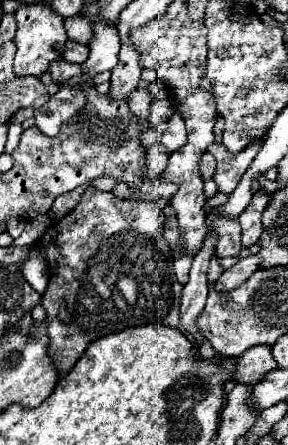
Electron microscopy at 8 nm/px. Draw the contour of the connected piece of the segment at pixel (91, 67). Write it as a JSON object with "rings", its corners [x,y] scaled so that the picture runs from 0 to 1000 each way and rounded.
{"rings":[[[316,49],[323,58],[323,90],[309,103],[309,130],[288,139],[288,157],[309,171],[330,171],[344,162],[389,157],[413,139],[413,76],[399,58],[330,58],[330,49]]]}

